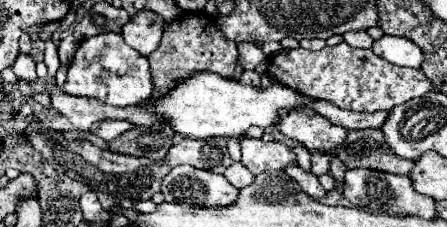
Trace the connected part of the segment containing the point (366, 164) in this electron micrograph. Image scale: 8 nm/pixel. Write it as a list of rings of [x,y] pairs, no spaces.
[[[380,128],[350,130],[348,138],[344,144],[340,144],[336,154],[346,164],[346,168],[370,168],[400,176],[408,176],[414,168],[412,160],[392,154]]]

